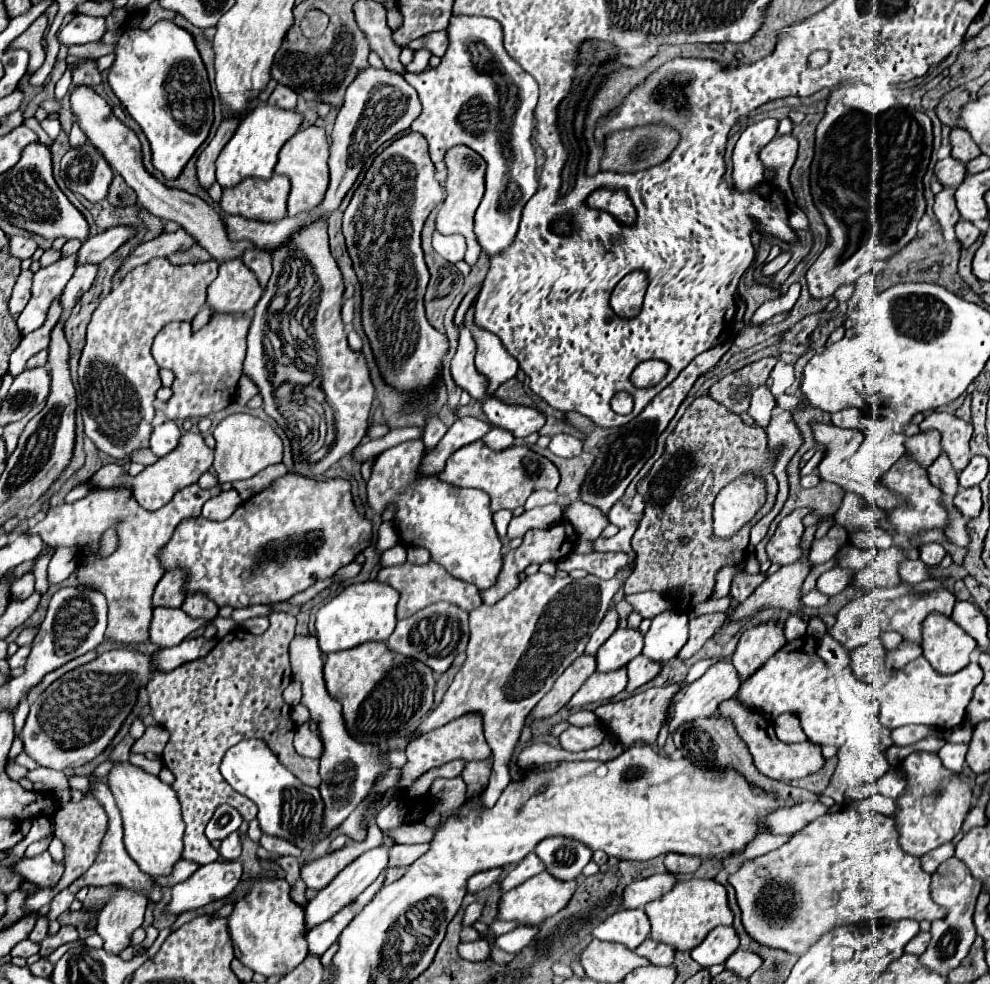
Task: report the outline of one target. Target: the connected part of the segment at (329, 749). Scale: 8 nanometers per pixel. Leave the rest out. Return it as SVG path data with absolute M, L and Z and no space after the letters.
M295 634L293 642L289 644L289 662L291 662L291 672L293 680L301 682L301 704L307 706L311 712L311 718L319 724L319 732L323 732L323 756L321 760L321 798L325 802L325 832L337 828L359 804L361 800L371 792L373 782L385 772L385 768L403 768L407 762L405 752L389 752L389 754L379 754L379 748L367 748L359 742L355 742L343 722L343 712L337 700L333 700L323 682L323 652L319 652L317 638L313 634Z

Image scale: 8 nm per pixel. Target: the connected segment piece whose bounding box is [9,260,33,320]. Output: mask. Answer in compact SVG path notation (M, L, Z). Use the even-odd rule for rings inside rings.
M29 260L29 264L27 264L27 270L25 270L25 272L21 270L19 278L15 280L13 292L11 292L9 312L11 312L11 316L13 316L15 320L19 318L19 314L23 312L23 308L25 308L25 304L27 304L27 300L29 300L29 292L31 292L31 276L33 276L33 272L29 270L29 266L31 266L31 260Z

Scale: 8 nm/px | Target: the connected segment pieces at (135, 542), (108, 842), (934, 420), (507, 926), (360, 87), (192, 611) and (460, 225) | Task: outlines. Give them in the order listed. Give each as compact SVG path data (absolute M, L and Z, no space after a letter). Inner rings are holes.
M197 484L195 486L187 486L183 490L179 490L171 502L167 502L163 508L151 512L145 508L139 508L133 492L129 488L101 488L95 492L89 492L85 498L73 502L71 506L55 506L47 512L47 516L37 522L35 526L25 528L27 532L39 534L43 538L45 544L53 546L53 548L75 548L79 554L79 566L75 568L75 578L79 580L79 584L95 584L95 588L99 588L105 598L108 606L108 623L105 630L105 638L119 642L119 644L143 644L145 640L149 640L149 626L151 626L151 618L153 618L153 592L155 586L159 584L159 580L163 578L163 568L159 568L157 562L157 550L171 538L171 532L175 530L175 524L179 524L179 520L187 518L187 516L199 516L203 504L219 494L221 488L215 486L211 490L203 490ZM113 528L117 532L119 538L119 546L113 554L109 556L99 556L99 544L101 544L101 536L105 530Z
M91 782L89 786L89 792L93 794L93 798L103 806L107 818L109 818L109 824L107 824L107 832L101 840L101 846L99 846L99 854L97 854L97 860L93 862L93 866L81 876L77 878L71 886L67 886L65 890L61 890L53 900L51 900L51 910L47 914L49 920L57 920L59 914L67 912L69 910L69 904L75 900L75 894L83 888L83 886L111 886L111 884L117 884L117 886L125 886L125 888L137 888L137 890L147 890L149 892L149 898L153 902L159 902L161 900L161 890L153 886L151 882L151 876L147 876L145 872L139 872L139 866L131 860L131 856L127 854L125 846L123 846L123 826L121 826L121 820L119 820L119 810L115 808L115 800L111 800L111 792L109 788L103 784L103 782Z
M929 410L925 412L921 430L929 430L929 428L937 428L941 432L943 450L949 454L953 468L961 472L969 464L969 458L971 458L971 452L969 452L969 440L973 434L971 424L957 418L955 414Z
M495 920L495 922L489 926L489 932L491 932L493 936L501 936L501 934L511 932L513 928L517 928L515 922L499 922L499 920Z
M373 66L359 70L355 80L347 88L345 104L337 114L335 128L331 134L331 158L329 158L331 184L325 192L323 202L315 208L315 212L311 212L311 216L313 218L329 216L341 204L343 196L357 180L365 160L371 154L375 154L395 134L407 130L419 112L421 102L417 98L417 92L401 74L391 72L387 68L377 70Z
M189 596L181 610L191 616L191 618L203 618L203 620L213 620L217 616L217 606L211 604L211 600L203 600L203 596Z
M453 146L445 154L445 164L447 164L447 180L445 180L445 192L447 198L443 202L443 210L439 210L437 220L435 220L435 230L441 234L463 234L467 240L467 252L465 252L465 262L473 266L479 258L479 244L475 244L473 236L473 214L475 208L479 206L483 192L485 192L485 170L487 164L485 160L471 150L469 146Z

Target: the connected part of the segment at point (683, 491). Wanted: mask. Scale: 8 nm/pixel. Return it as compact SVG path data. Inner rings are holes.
M709 396L697 398L667 438L665 454L637 484L637 492L645 500L645 510L631 540L637 566L623 586L625 596L655 590L675 604L675 612L693 612L697 604L709 600L717 568L743 560L749 544L749 530L775 504L777 484L769 468L771 458L767 436L761 428L743 424L737 414L727 412L723 404L717 404ZM747 472L755 472L757 478L761 476L767 488L767 500L755 518L731 536L731 540L715 540L715 536L711 536L713 500L729 482ZM681 538L687 538L687 544L681 544Z

